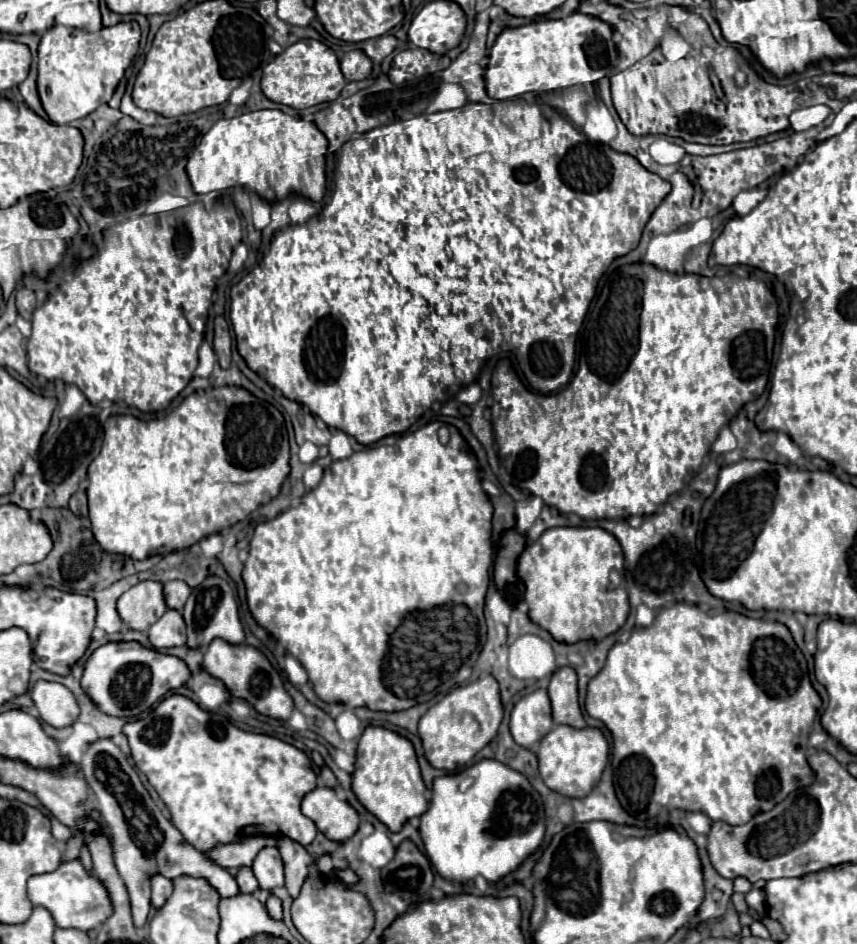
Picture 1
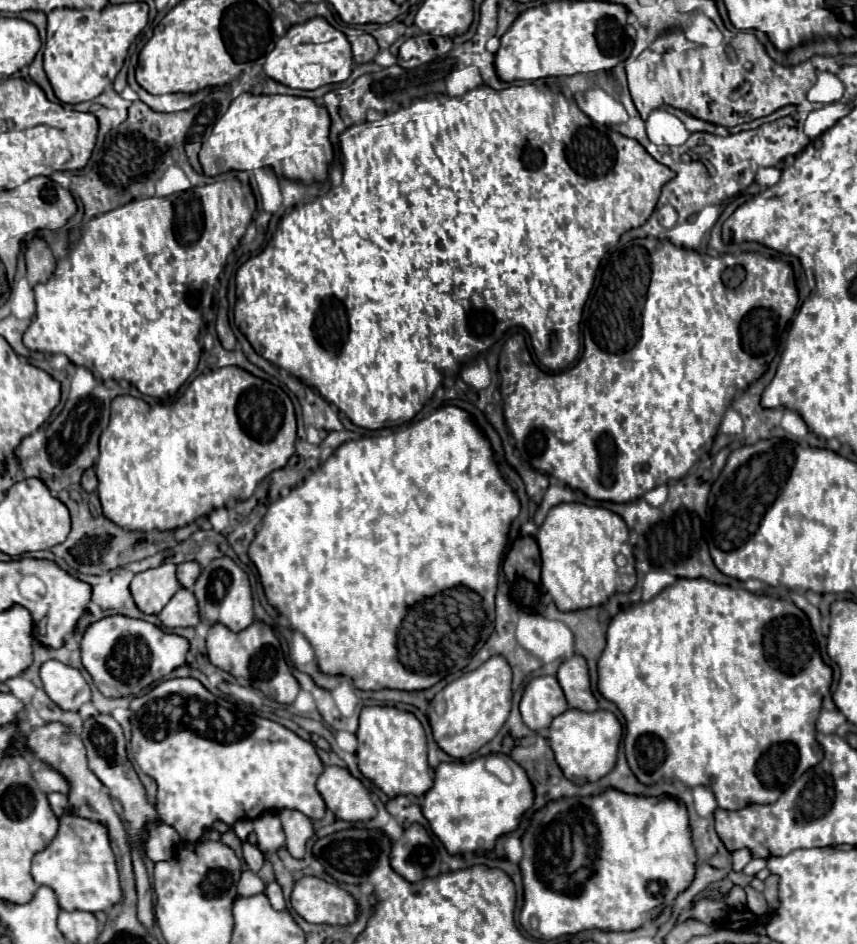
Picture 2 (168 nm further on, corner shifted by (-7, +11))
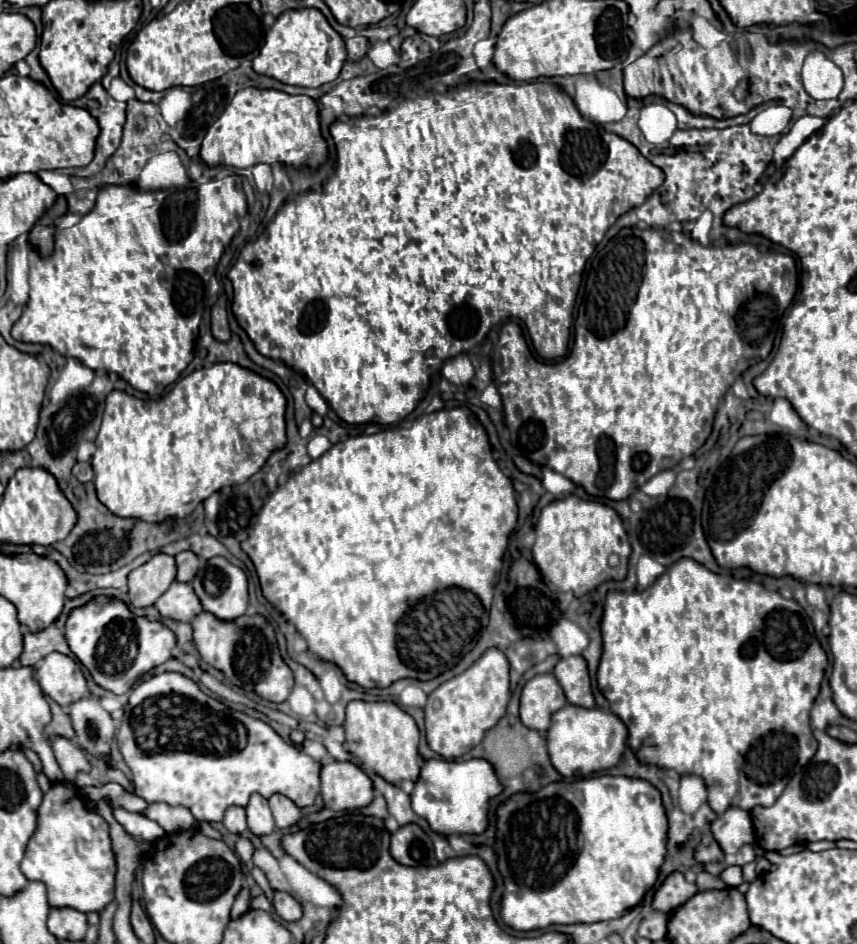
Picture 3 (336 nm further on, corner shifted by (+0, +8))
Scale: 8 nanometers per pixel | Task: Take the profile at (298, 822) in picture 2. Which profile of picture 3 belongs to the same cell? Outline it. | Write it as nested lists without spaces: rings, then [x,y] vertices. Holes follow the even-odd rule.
[[[273,794],[269,798],[269,806],[271,806],[277,828],[291,828],[301,818],[301,810],[289,798],[283,798],[281,794]]]

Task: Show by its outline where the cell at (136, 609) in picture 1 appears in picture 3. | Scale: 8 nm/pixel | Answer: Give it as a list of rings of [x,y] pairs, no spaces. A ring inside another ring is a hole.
[[[155,554],[147,564],[129,574],[129,598],[135,608],[153,606],[155,600],[175,582],[175,558]]]

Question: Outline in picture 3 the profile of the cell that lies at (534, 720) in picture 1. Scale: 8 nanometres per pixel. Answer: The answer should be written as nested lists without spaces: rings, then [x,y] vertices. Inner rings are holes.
[[[537,674],[521,692],[519,718],[521,724],[537,732],[545,732],[551,722],[551,714],[567,704],[565,694],[553,674]]]

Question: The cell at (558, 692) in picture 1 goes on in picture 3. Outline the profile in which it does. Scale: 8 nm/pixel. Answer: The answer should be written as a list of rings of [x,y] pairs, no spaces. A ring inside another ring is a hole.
[[[583,656],[561,658],[553,670],[553,676],[561,684],[569,704],[575,704],[581,708],[595,708],[591,678],[589,678],[587,662],[583,660]]]

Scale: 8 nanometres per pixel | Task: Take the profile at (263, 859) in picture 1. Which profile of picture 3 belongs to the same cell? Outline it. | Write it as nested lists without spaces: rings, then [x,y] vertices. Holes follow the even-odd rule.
[[[253,794],[245,810],[247,810],[247,826],[255,836],[265,836],[275,830],[273,814],[265,798],[259,798],[259,794]]]

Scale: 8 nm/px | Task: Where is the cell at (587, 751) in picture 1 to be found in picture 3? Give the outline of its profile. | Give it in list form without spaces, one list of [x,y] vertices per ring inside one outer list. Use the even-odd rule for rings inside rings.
[[[571,704],[553,714],[551,726],[547,730],[549,758],[555,770],[563,778],[587,776],[615,766],[623,756],[625,740],[627,740],[627,728],[615,714],[603,712],[599,708],[587,710]]]

